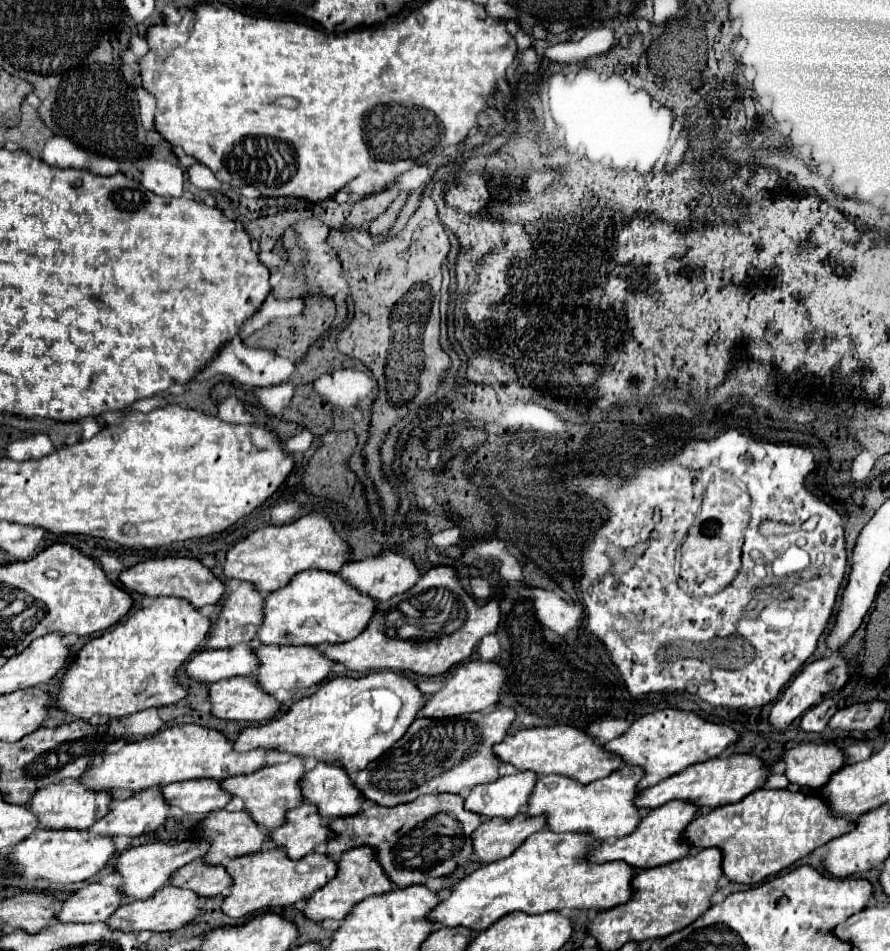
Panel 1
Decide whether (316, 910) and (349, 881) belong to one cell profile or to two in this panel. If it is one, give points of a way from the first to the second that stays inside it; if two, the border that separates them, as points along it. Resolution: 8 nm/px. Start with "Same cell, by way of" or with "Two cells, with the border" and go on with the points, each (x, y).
Same cell, by way of (349, 904)

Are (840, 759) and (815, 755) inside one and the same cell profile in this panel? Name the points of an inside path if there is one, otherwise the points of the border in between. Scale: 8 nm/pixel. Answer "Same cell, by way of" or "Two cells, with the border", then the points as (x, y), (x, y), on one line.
Same cell, by way of (828, 761)

